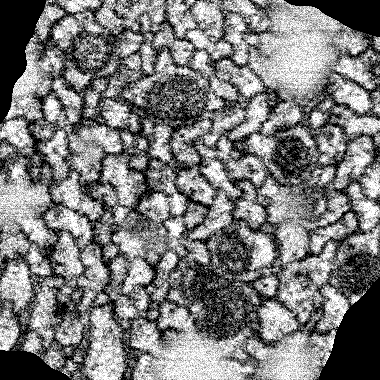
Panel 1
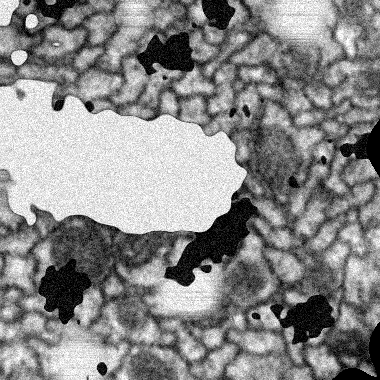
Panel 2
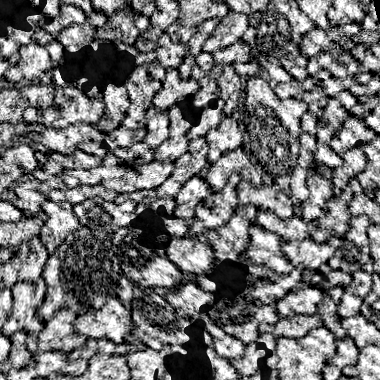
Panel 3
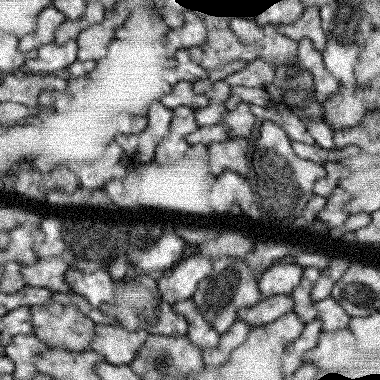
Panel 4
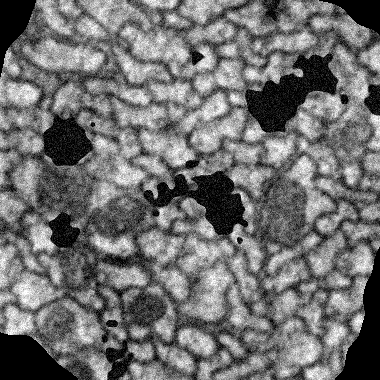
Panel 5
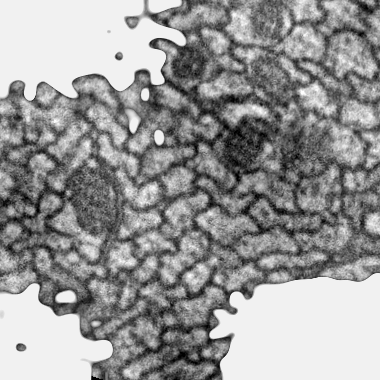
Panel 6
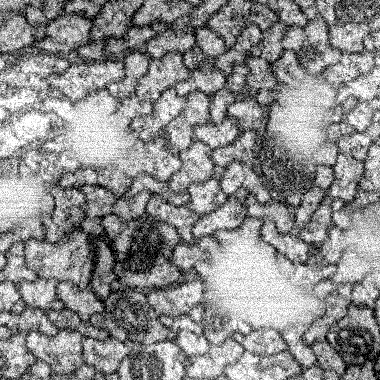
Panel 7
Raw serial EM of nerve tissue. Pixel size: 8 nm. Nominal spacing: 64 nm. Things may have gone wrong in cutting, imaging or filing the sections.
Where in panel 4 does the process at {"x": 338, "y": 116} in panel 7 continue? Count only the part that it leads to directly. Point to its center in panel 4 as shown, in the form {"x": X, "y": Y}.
{"x": 312, "y": 154}

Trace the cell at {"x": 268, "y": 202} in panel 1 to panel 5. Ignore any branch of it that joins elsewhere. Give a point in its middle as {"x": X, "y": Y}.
{"x": 177, "y": 283}

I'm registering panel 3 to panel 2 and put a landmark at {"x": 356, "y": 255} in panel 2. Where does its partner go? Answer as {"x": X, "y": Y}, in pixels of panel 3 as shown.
{"x": 375, "y": 226}

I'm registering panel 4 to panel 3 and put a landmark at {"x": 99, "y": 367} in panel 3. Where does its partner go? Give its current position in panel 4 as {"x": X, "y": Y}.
{"x": 71, "y": 321}

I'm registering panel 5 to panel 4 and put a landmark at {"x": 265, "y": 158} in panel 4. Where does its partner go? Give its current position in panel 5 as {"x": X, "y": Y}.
{"x": 282, "y": 188}

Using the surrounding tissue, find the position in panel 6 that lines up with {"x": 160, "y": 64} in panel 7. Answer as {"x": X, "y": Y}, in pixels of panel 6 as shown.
{"x": 197, "y": 319}

